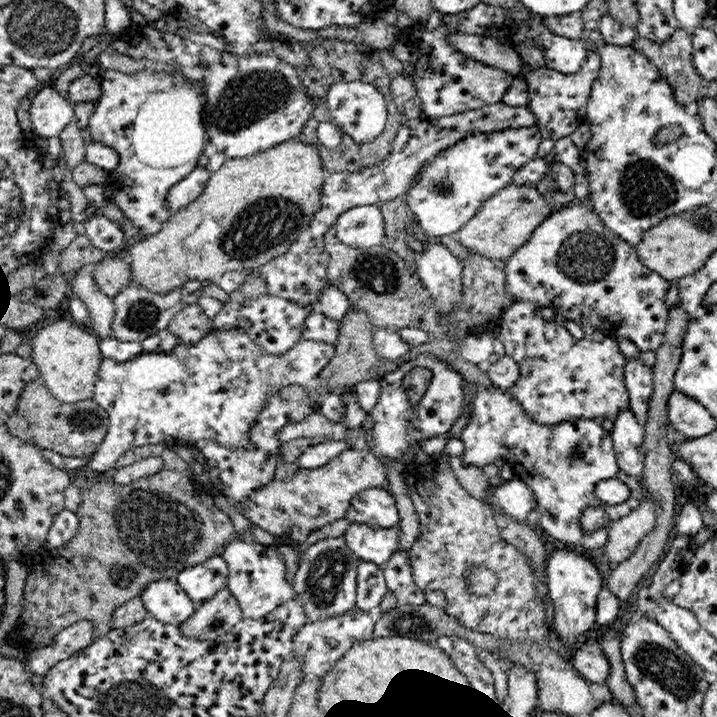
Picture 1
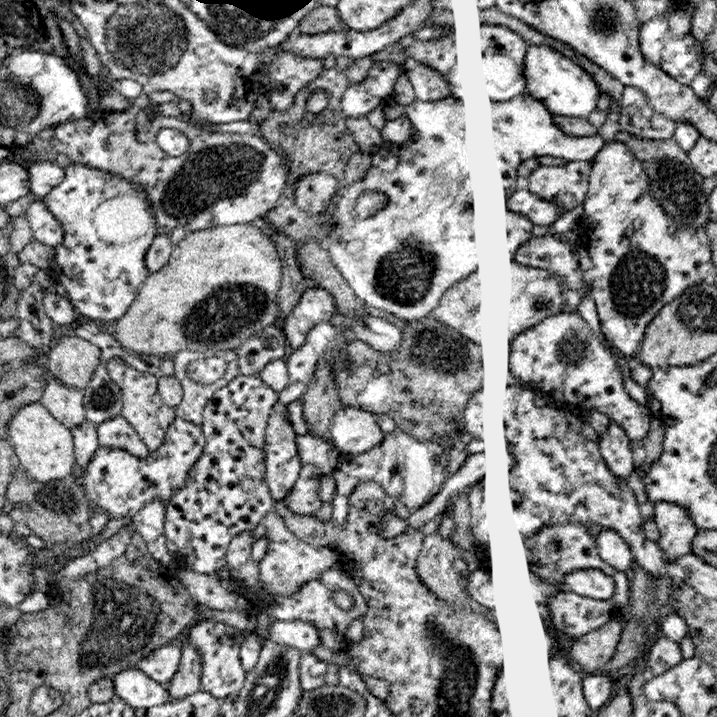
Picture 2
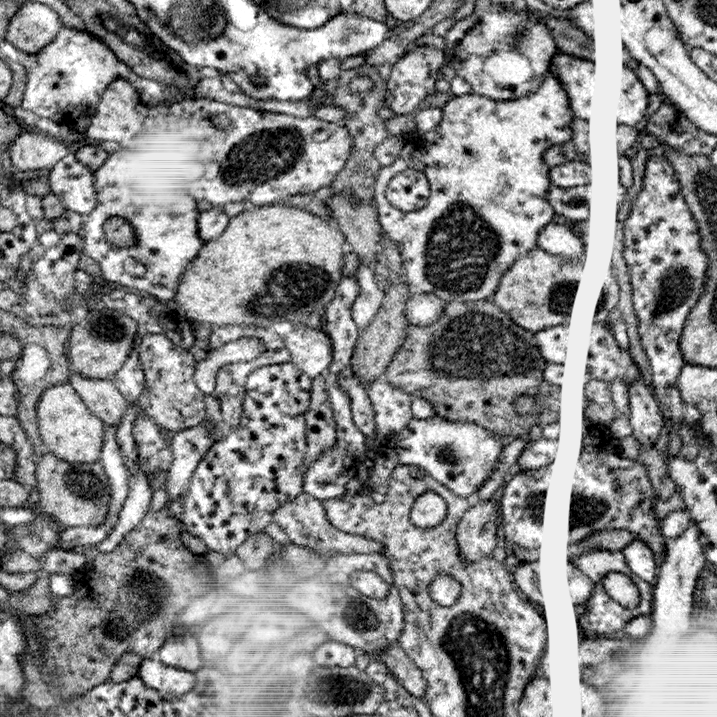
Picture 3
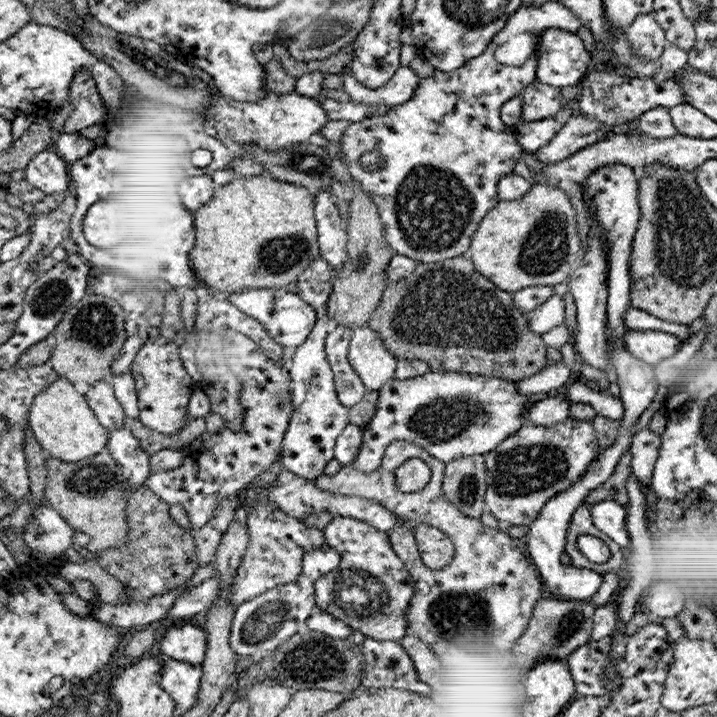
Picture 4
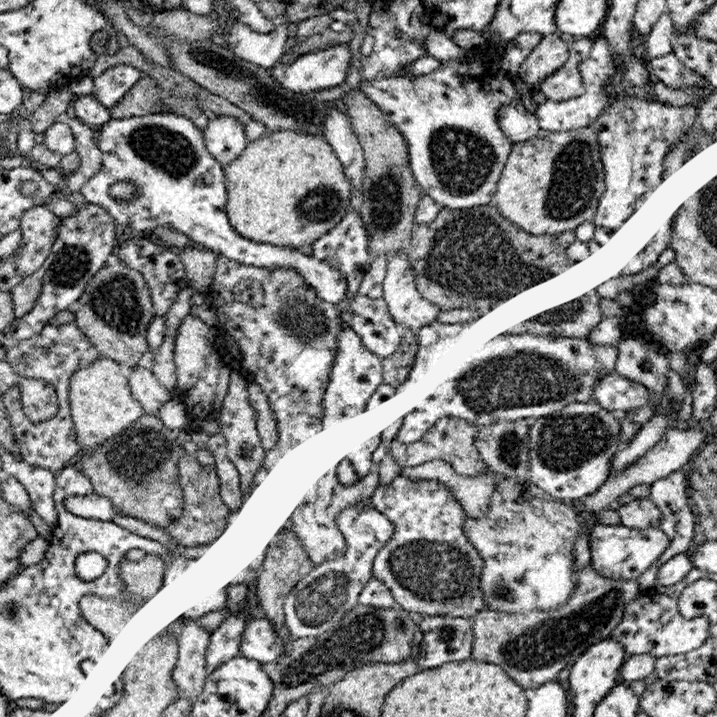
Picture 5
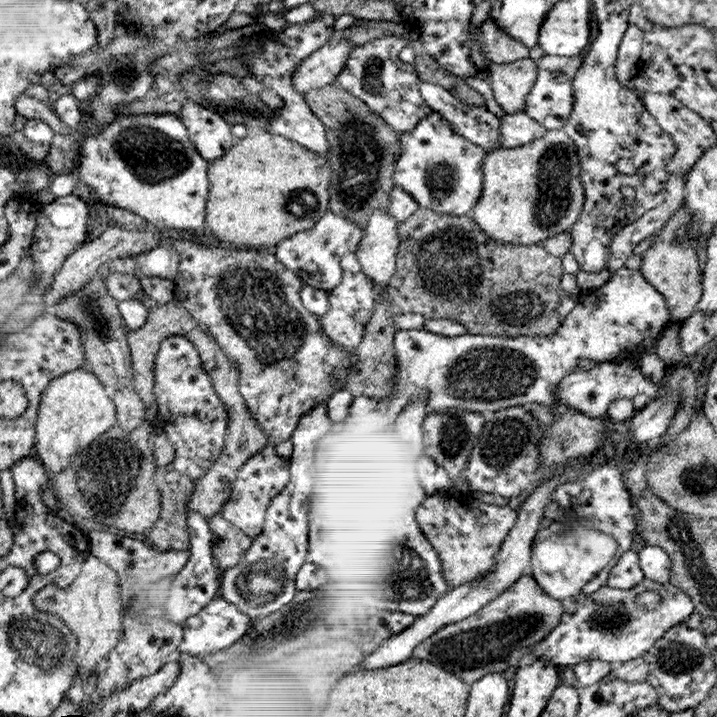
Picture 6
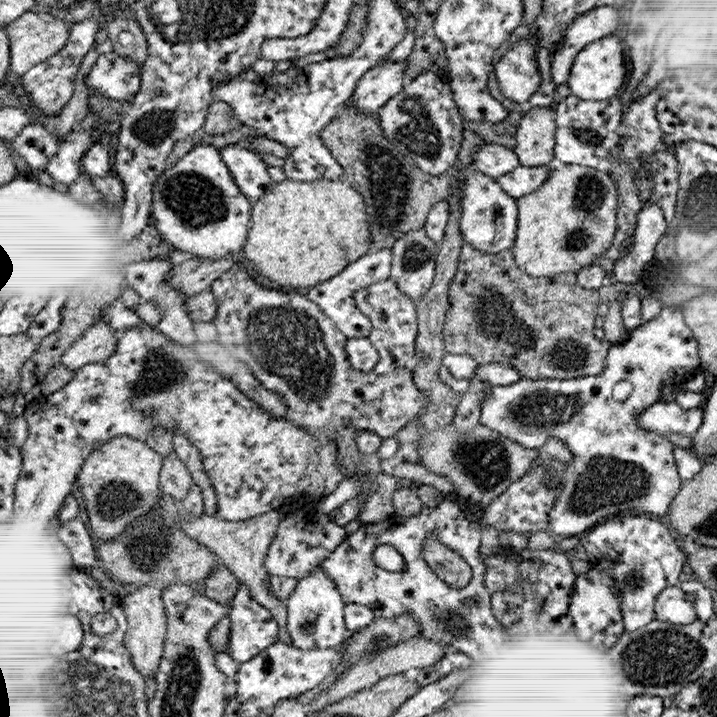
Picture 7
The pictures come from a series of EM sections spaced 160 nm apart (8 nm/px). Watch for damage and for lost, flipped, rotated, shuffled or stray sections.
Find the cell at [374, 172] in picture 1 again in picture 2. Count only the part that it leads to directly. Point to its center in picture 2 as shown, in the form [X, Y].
[524, 203]

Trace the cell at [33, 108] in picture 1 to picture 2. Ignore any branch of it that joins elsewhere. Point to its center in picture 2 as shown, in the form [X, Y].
[4, 184]

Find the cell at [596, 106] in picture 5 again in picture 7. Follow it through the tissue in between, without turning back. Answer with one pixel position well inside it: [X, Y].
[525, 179]

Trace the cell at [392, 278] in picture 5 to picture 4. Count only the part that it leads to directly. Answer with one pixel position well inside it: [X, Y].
[374, 366]

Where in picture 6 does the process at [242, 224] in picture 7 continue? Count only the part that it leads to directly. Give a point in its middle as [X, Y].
[144, 163]

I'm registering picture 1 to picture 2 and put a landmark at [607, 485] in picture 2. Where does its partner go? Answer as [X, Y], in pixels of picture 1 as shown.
[622, 392]

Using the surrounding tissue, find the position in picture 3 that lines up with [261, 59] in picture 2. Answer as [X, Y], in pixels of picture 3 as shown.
[308, 44]

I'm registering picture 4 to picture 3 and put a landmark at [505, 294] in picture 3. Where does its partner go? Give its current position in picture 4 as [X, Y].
[472, 258]

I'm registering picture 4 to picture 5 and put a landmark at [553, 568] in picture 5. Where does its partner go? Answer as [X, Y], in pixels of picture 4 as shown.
[500, 602]

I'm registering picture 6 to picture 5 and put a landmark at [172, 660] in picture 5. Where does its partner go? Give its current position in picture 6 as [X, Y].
[110, 642]

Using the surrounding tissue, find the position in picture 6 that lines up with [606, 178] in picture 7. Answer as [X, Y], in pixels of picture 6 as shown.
[574, 138]

